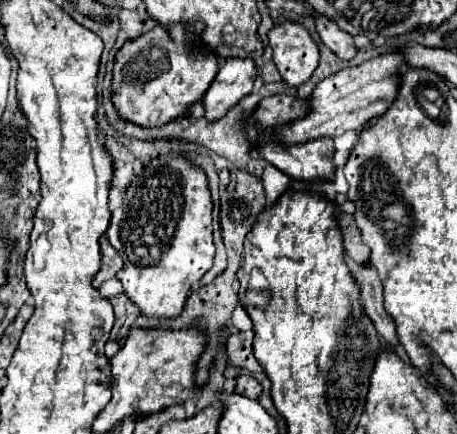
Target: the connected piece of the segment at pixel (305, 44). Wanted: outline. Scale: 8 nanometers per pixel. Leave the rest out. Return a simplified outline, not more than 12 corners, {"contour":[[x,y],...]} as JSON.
{"contour":[[302,24],[268,32],[274,64],[290,86],[310,80],[318,46]]}

